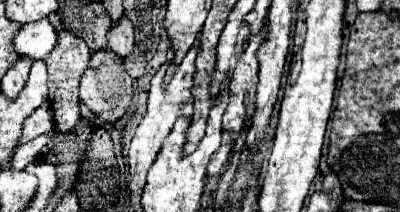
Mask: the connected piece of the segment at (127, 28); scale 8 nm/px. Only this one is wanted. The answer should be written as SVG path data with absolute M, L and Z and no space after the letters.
M121 17L111 27L113 29L109 29L107 33L109 49L115 51L119 57L127 57L127 53L131 53L133 49L133 23L127 17Z

